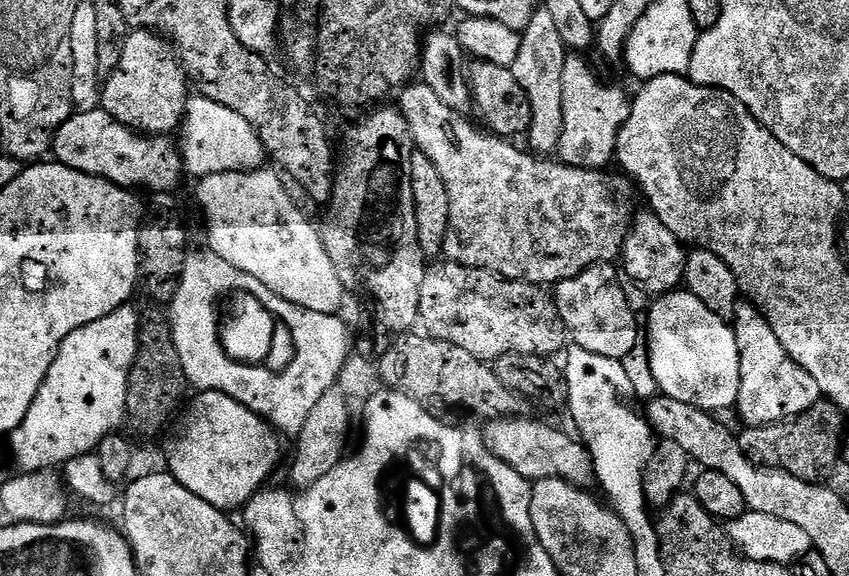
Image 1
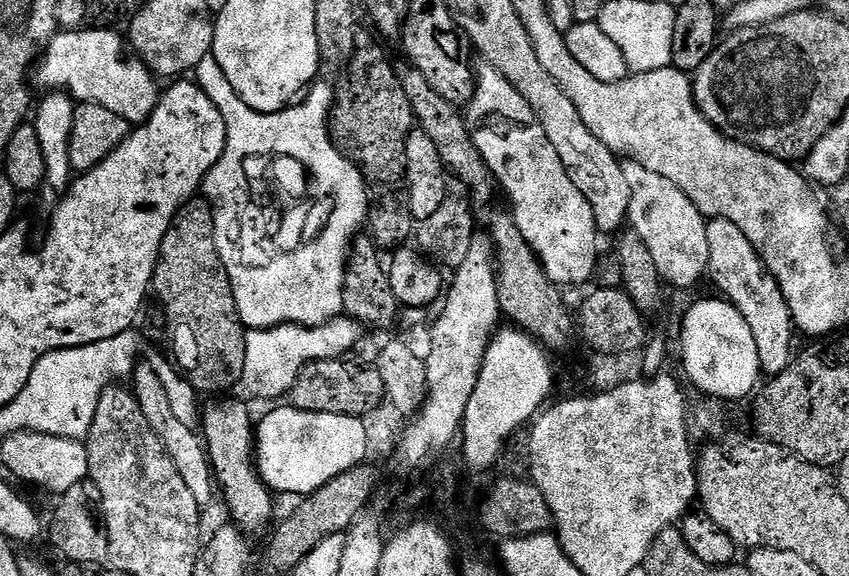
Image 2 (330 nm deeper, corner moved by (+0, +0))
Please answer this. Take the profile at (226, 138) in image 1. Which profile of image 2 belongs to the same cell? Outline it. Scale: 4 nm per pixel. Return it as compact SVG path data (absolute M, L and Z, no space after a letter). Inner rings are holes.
M108 26L57 31L35 65L34 84L37 89L63 90L80 104L106 106L106 110L126 118L128 125L139 126L154 114L156 105L160 103L162 88L155 84L154 73L143 60L131 60L124 53L125 37L112 31L116 30Z

